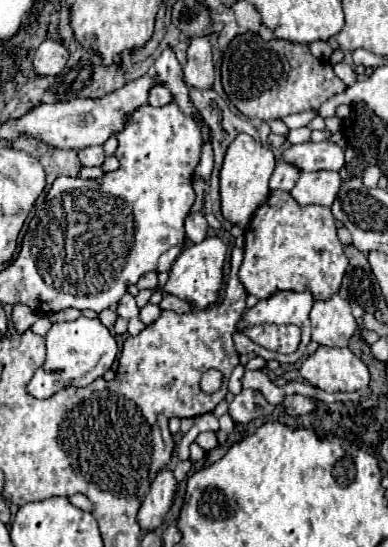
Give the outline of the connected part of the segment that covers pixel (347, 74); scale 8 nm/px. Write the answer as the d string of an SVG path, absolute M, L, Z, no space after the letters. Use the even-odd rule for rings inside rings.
M340 62L340 64L334 64L332 66L334 68L334 72L336 72L336 76L340 78L340 80L344 80L348 86L352 86L354 82L356 82L356 72L348 66L348 64L344 64L344 62Z

